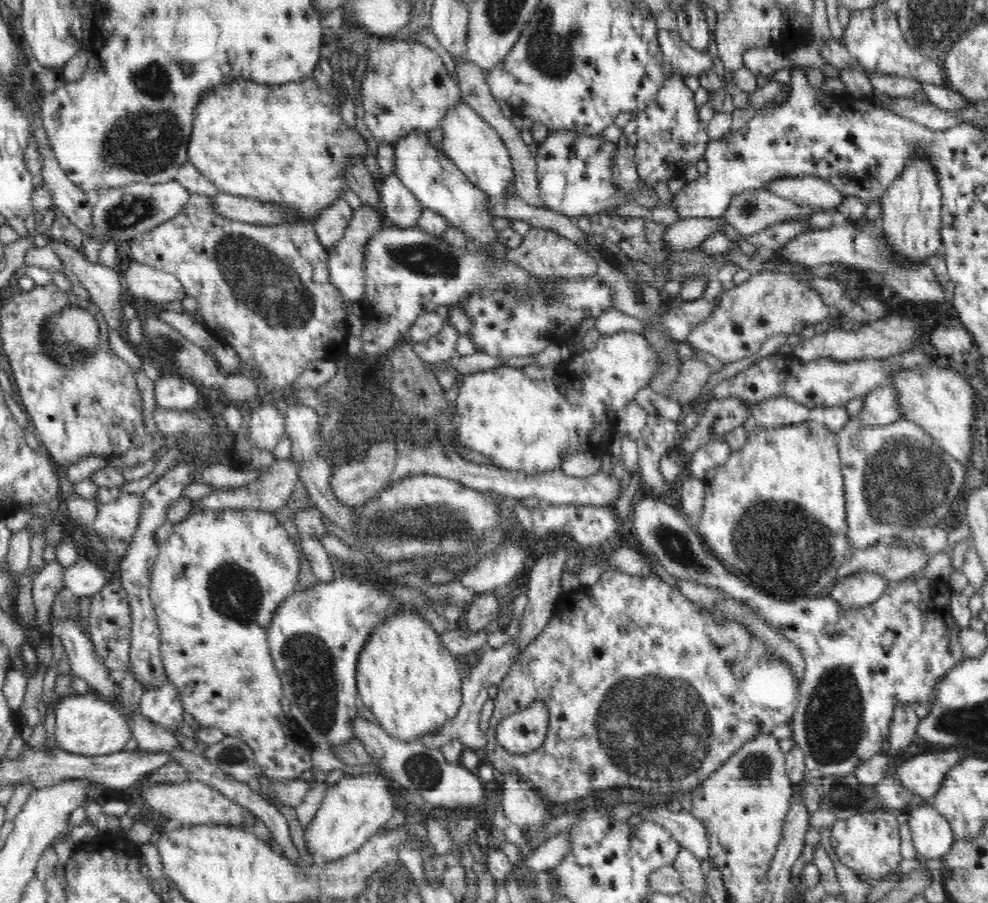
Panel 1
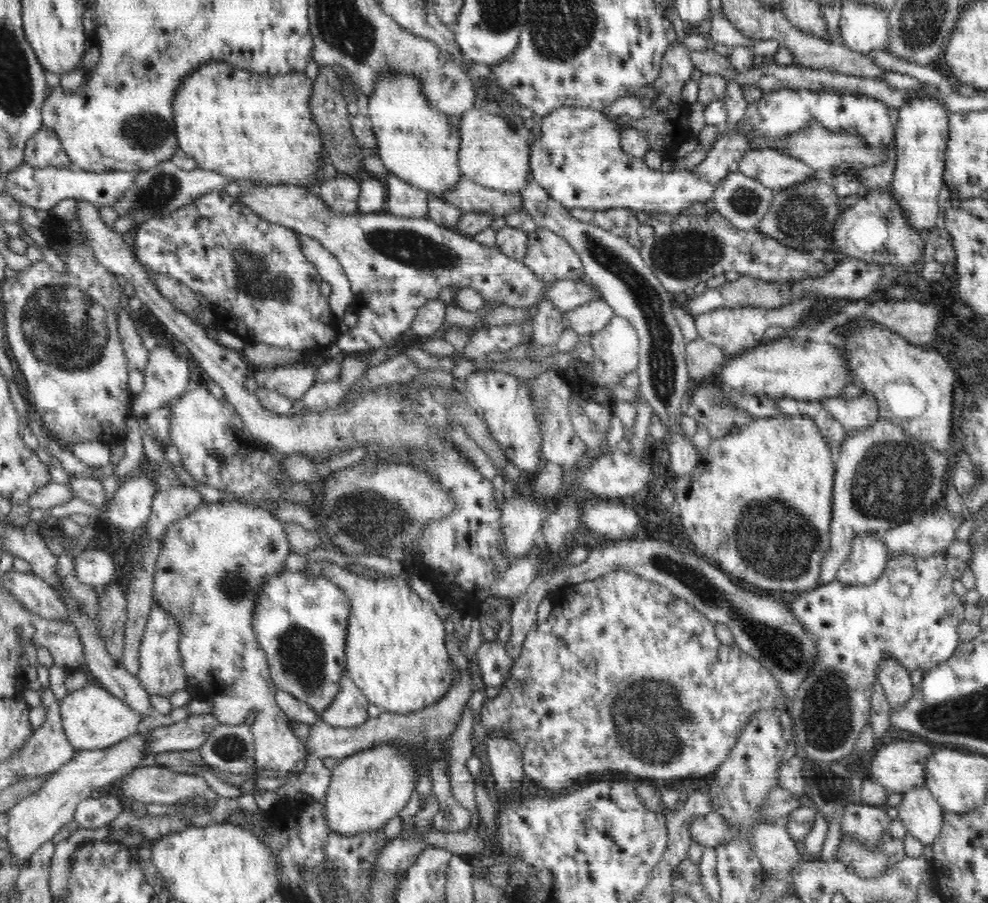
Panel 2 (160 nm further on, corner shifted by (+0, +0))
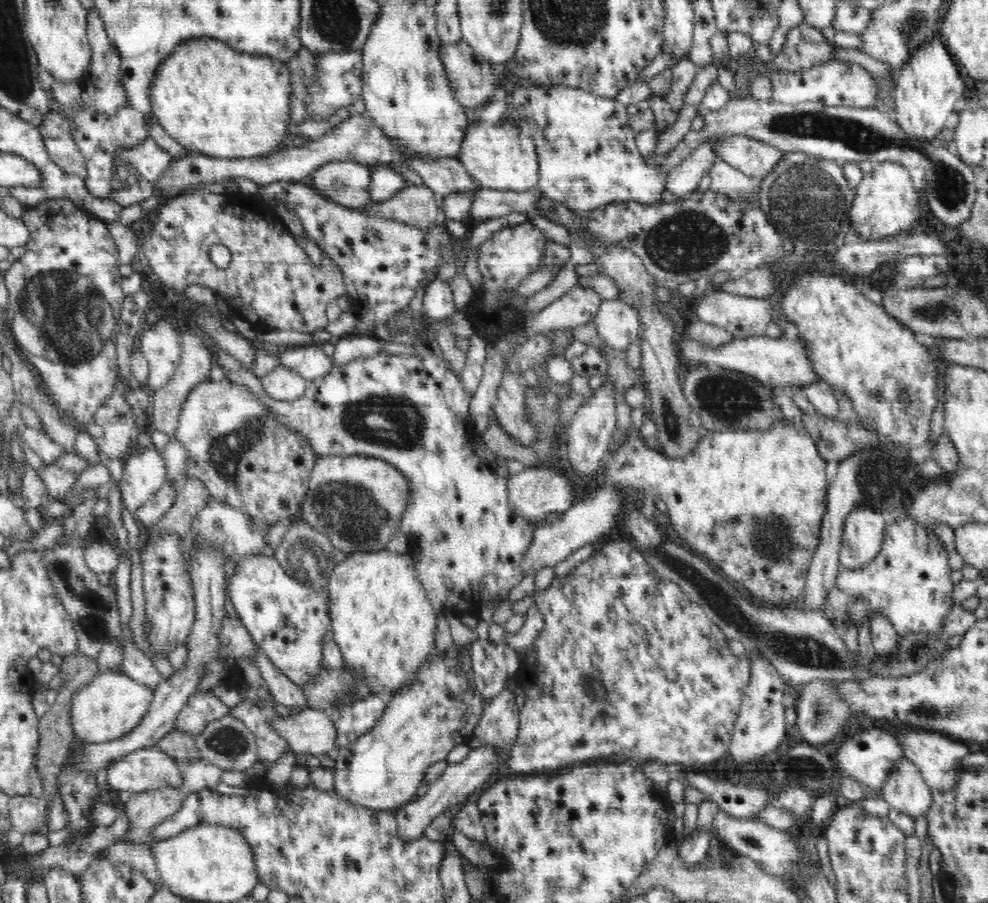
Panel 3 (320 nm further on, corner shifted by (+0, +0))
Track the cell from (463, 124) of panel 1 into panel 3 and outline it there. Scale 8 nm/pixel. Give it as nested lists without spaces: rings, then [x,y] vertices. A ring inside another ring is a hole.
[[[510,98],[488,102],[481,112],[477,112],[479,122],[468,128],[461,144],[460,162],[467,173],[487,189],[538,189],[539,168],[535,141],[515,126],[515,120],[510,116],[513,103]]]

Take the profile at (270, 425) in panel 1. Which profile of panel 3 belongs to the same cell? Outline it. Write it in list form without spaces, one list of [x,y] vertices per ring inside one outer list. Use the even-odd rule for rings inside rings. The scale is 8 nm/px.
[[[280,365],[260,379],[260,383],[270,398],[283,402],[292,402],[304,395],[308,386],[302,375]]]

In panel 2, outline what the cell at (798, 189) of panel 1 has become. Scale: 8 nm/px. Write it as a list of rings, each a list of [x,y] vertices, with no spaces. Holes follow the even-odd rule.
[[[750,149],[738,162],[738,171],[772,190],[790,188],[820,172],[804,161],[776,151]]]

